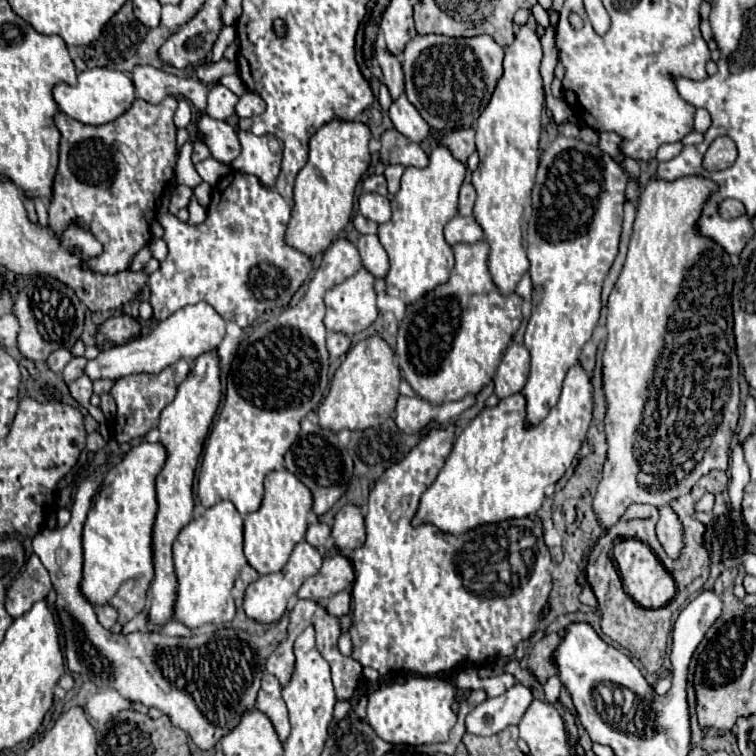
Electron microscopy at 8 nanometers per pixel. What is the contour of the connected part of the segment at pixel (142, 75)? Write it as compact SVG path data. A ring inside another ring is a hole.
M135 66L131 70L131 80L139 98L149 104L159 104L165 96L183 96L195 104L197 110L205 108L205 100L213 84L203 84L201 80L187 80L153 66Z

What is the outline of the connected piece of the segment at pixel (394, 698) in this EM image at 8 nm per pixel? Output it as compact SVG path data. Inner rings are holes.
M411 676L405 682L385 684L373 694L369 694L367 704L367 722L383 740L391 744L439 744L445 742L449 730L457 722L457 714L453 712L455 702L455 682L445 678L423 678Z

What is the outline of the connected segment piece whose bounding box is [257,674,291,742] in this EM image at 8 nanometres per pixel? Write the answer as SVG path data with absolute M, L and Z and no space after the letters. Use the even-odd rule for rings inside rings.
M271 674L263 676L261 690L257 696L257 708L269 716L269 720L273 722L273 726L277 730L279 740L285 742L289 738L289 732L291 732L287 708L285 708L285 702L281 698L281 684Z

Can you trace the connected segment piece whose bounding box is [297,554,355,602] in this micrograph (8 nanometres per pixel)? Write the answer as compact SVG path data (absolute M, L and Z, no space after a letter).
M335 554L331 558L325 558L321 570L303 582L297 596L317 602L323 598L331 598L345 588L351 588L353 580L355 572L351 568L351 562L343 554Z

